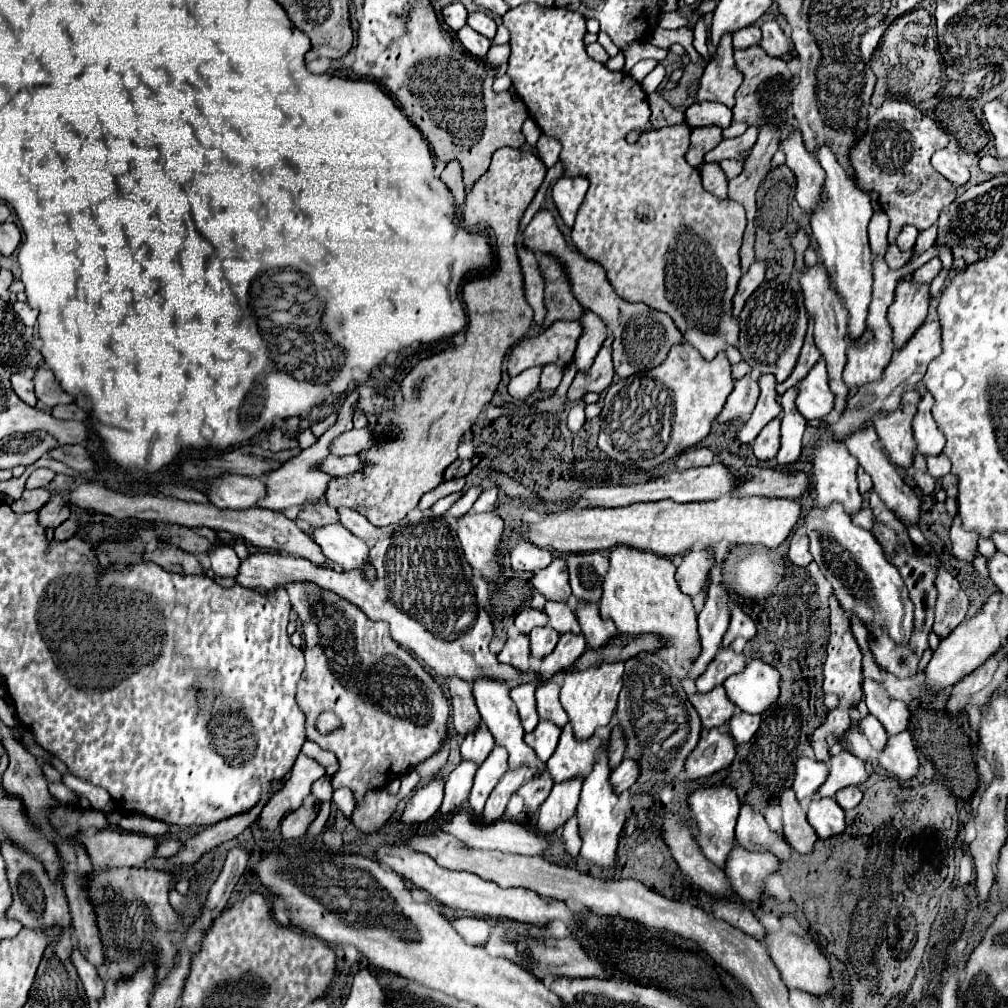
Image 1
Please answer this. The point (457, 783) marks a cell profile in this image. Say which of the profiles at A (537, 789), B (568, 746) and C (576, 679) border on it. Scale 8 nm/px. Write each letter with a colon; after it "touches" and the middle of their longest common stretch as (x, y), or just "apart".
A: apart
B: apart
C: apart

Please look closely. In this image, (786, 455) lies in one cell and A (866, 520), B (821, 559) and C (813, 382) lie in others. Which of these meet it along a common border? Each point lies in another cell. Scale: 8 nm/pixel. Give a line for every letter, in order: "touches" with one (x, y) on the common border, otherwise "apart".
A: apart
B: apart
C: touches (796, 407)

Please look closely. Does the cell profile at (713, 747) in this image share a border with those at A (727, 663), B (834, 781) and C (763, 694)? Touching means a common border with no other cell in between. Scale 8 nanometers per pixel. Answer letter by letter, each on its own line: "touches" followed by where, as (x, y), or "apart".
A: apart
B: apart
C: apart

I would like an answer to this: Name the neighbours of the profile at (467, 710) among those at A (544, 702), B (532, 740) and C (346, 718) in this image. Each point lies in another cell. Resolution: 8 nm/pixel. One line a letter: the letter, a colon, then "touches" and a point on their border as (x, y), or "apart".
A: apart
B: apart
C: touches (450, 713)

